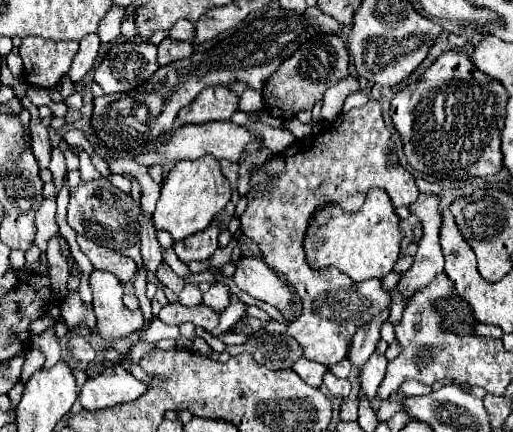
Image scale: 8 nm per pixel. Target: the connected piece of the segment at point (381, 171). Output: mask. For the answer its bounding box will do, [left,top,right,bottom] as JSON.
[241,100,420,368]

